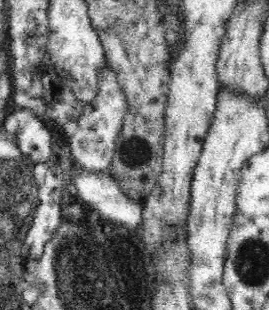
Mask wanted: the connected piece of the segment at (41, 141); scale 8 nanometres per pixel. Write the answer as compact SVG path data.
M16 108L18 119L19 148L25 157L32 163L48 161L52 157L52 135L44 120L32 115L30 111L19 111Z

